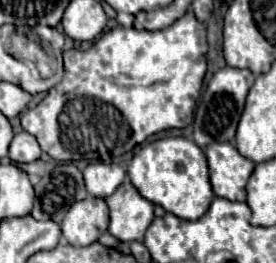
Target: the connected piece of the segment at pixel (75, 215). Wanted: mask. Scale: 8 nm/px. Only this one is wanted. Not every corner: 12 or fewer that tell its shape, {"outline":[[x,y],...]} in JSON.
{"outline":[[88,195],[74,203],[62,233],[86,247],[108,229],[104,199]]}

